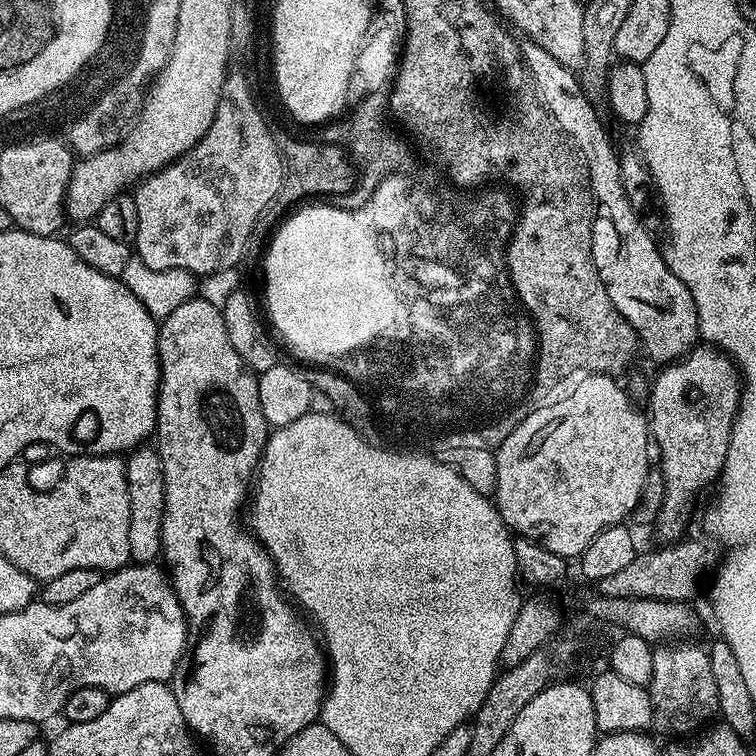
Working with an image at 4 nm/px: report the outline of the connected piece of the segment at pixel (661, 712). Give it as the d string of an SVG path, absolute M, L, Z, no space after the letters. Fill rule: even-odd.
M664 642L653 647L654 674L650 678L647 690L652 703L652 728L672 736L668 738L684 738L703 729L719 713L718 689L714 687L714 674L710 670L710 658L703 647L695 648L694 645L688 644L685 648L675 648L672 644L674 643Z

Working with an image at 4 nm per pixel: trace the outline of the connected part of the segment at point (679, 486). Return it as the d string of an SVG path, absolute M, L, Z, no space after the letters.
M697 346L681 360L663 365L659 371L656 381L652 384L652 393L648 396L647 411L650 413L650 436L655 447L656 444L660 447L658 465L665 478L664 505L661 507L658 527L664 531L663 539L672 542L681 535L679 532L683 530L684 524L680 521L680 516L691 510L692 499L712 479L715 481L721 475L730 446L732 420L740 405L742 373L737 368L736 361L730 359L727 352L721 352L715 346Z

